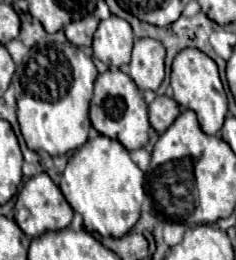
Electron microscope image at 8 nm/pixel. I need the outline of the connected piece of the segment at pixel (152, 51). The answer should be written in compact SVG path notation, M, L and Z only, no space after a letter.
M139 38L133 46L129 76L139 90L157 90L163 82L165 48L153 38Z

